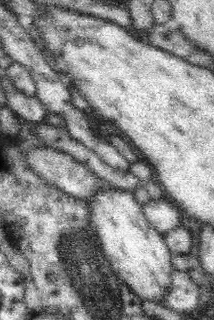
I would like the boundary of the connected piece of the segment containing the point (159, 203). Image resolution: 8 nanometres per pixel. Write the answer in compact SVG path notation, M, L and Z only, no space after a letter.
M167 197L149 199L142 206L142 212L148 223L162 235L181 225L180 213L175 204Z

